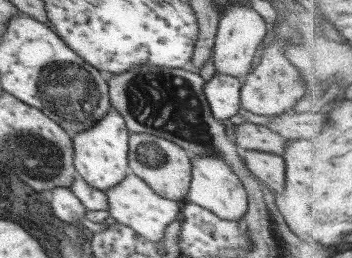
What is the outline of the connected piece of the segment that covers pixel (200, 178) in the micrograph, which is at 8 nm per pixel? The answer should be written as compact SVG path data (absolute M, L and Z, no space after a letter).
M203 155L191 159L191 180L184 201L210 210L220 219L239 220L247 211L246 191L240 178L220 156Z

